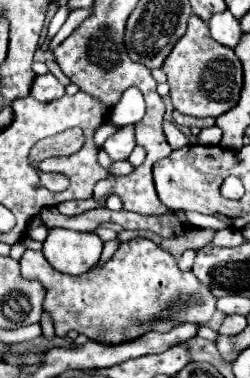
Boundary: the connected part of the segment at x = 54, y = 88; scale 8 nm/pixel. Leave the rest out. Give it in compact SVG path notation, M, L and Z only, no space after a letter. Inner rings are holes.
M46 73L46 75L34 77L32 87L30 87L30 95L36 101L50 103L50 101L54 101L54 99L58 99L58 97L64 95L64 87L58 83L58 79L52 73Z

